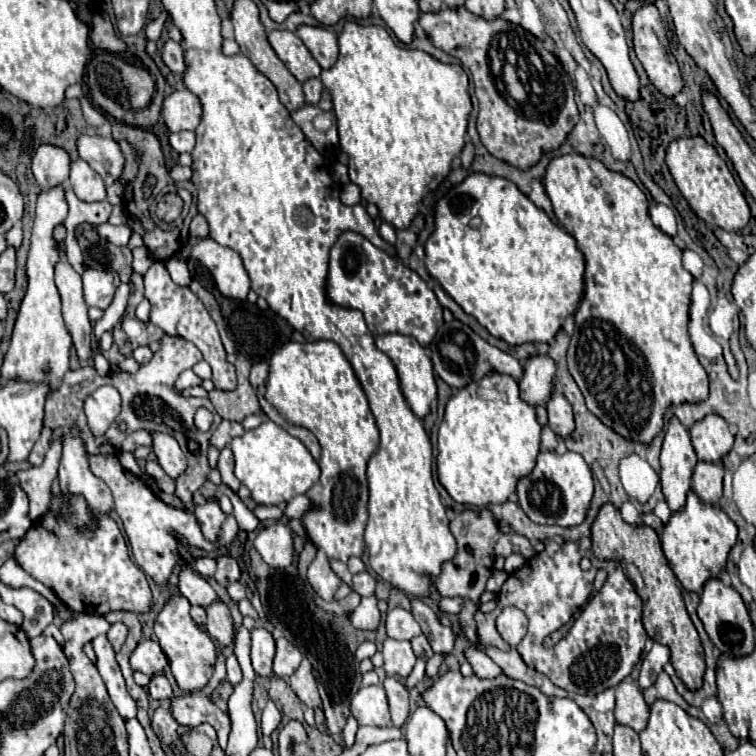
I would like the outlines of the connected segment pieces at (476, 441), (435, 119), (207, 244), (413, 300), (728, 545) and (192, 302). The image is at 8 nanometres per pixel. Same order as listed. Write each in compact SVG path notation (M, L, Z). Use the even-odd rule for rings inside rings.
M492 371L480 381L472 381L458 389L446 403L444 419L438 429L438 479L450 497L464 505L488 507L492 503L504 503L510 493L516 491L520 477L530 475L540 451L540 423L536 421L534 407L520 399L518 383L510 375Z
M346 21L342 33L338 35L338 45L340 45L338 61L330 69L322 69L320 79L326 87L326 91L332 95L336 127L338 127L338 135L340 135L340 149L348 155L350 181L362 189L362 199L366 199L368 203L374 203L378 207L382 221L390 223L396 229L406 229L406 227L410 227L412 219L418 213L418 207L416 207L418 201L422 197L426 197L434 187L438 187L438 183L442 183L442 179L450 173L454 157L462 151L462 147L466 143L466 123L468 123L468 115L472 111L472 103L470 103L470 95L468 95L468 75L456 63L442 63L424 51L396 45L394 39L390 37L390 33L380 25L360 25L356 21Z
M204 237L196 245L186 245L180 255L182 259L194 257L206 265L222 295L238 301L246 299L250 291L250 279L244 271L240 255L234 249L220 245L210 237Z
M352 231L342 233L330 251L326 293L336 305L362 311L366 325L374 335L410 335L422 347L428 347L438 327L444 323L442 305L434 291L428 289L426 281L410 267L404 267L400 259L376 249L362 235Z
M692 489L688 491L684 509L674 511L660 531L664 557L686 591L700 591L708 575L720 575L720 569L726 567L728 553L736 543L736 533L734 521L720 507L702 501Z
M160 261L152 263L150 269L146 271L144 285L146 285L146 299L152 305L152 309L150 309L150 321L154 325L158 325L166 335L182 337L186 341L192 341L202 351L204 359L212 367L212 383L216 385L216 389L234 389L236 387L236 371L234 371L234 365L226 361L226 351L224 351L224 345L220 341L216 323L208 315L208 311L202 305L202 301L188 287L178 287L170 279L164 263L160 263Z

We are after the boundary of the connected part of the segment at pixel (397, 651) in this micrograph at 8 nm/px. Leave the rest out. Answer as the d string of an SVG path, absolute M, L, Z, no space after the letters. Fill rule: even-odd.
M386 639L384 641L384 669L388 675L400 675L408 677L410 671L414 669L416 655L412 653L410 641L396 641L396 639Z

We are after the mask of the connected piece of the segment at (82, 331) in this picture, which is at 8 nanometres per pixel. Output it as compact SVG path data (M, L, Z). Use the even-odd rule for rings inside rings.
M60 223L54 229L54 241L60 251L60 259L56 263L56 287L62 299L62 315L64 323L72 335L72 345L78 351L80 361L90 359L90 341L92 341L92 325L88 319L88 305L84 303L80 275L72 269L66 259L66 227Z

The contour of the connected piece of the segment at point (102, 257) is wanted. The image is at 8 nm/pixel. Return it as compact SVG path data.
M94 231L80 237L80 249L84 255L84 265L92 269L110 269L120 275L122 283L130 281L132 275L132 253L128 247L116 247L98 239Z

